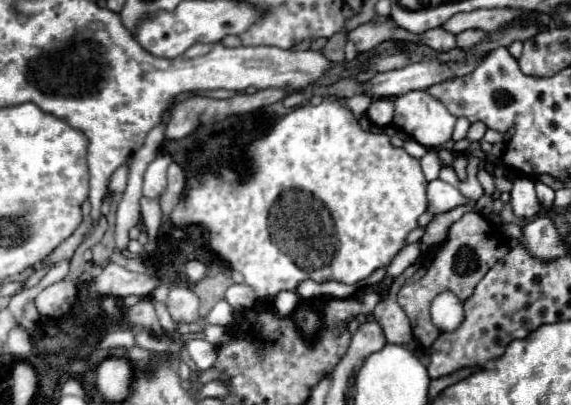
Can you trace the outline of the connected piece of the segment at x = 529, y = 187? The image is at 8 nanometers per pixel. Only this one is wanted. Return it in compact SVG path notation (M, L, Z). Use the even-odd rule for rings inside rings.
M515 179L513 181L509 205L519 219L527 219L527 221L533 219L541 211L531 179Z

